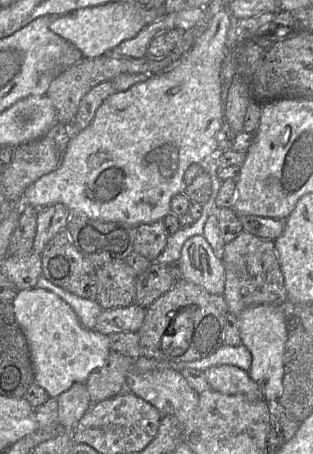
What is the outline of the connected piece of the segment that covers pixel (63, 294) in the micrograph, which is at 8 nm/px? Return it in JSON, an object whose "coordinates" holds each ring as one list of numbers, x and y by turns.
{"coordinates":[[43,275,38,279,36,288,48,290,59,296,72,307,83,327,95,330,97,319,103,310,95,298,81,298,65,291,51,283]]}

